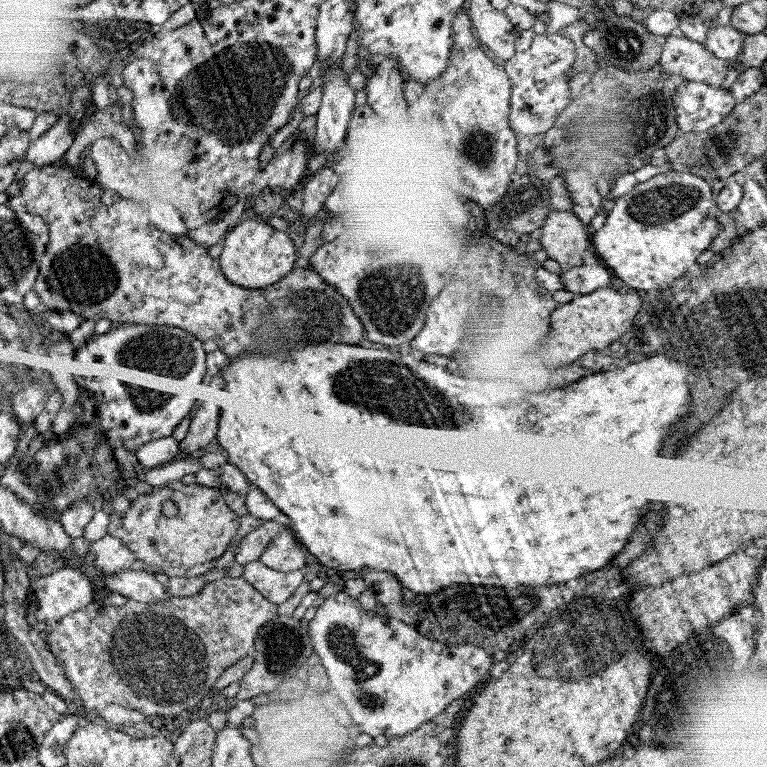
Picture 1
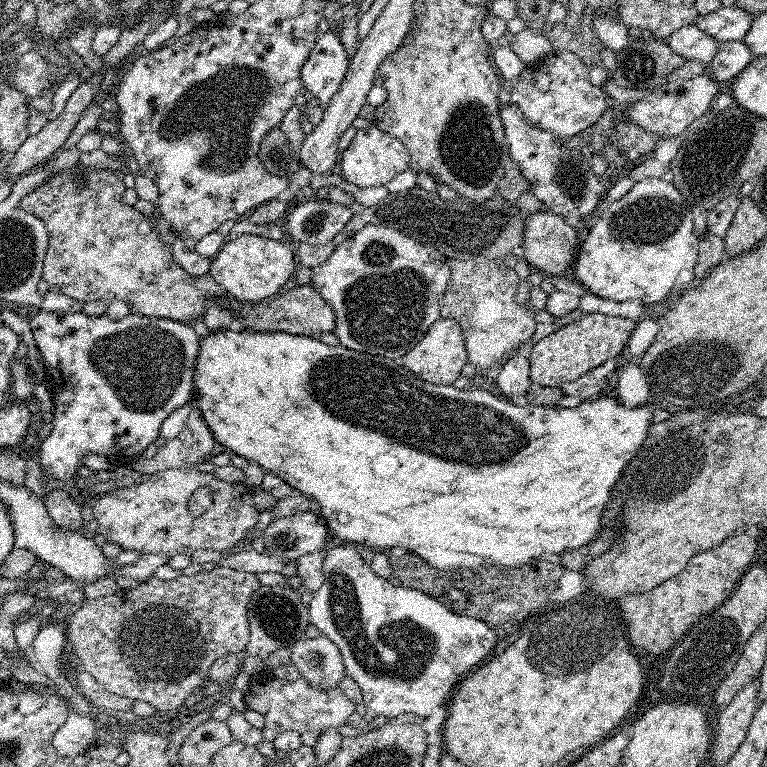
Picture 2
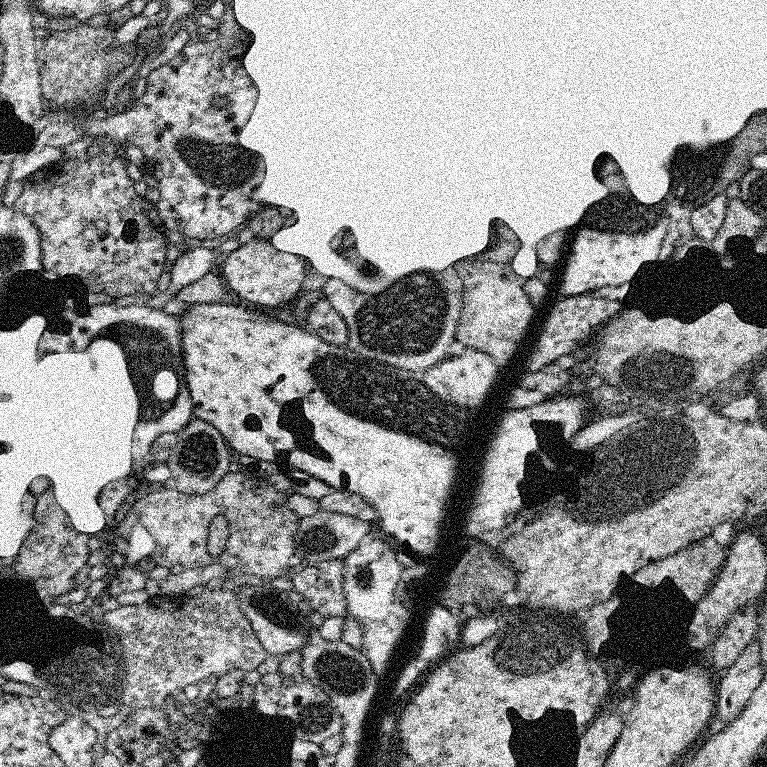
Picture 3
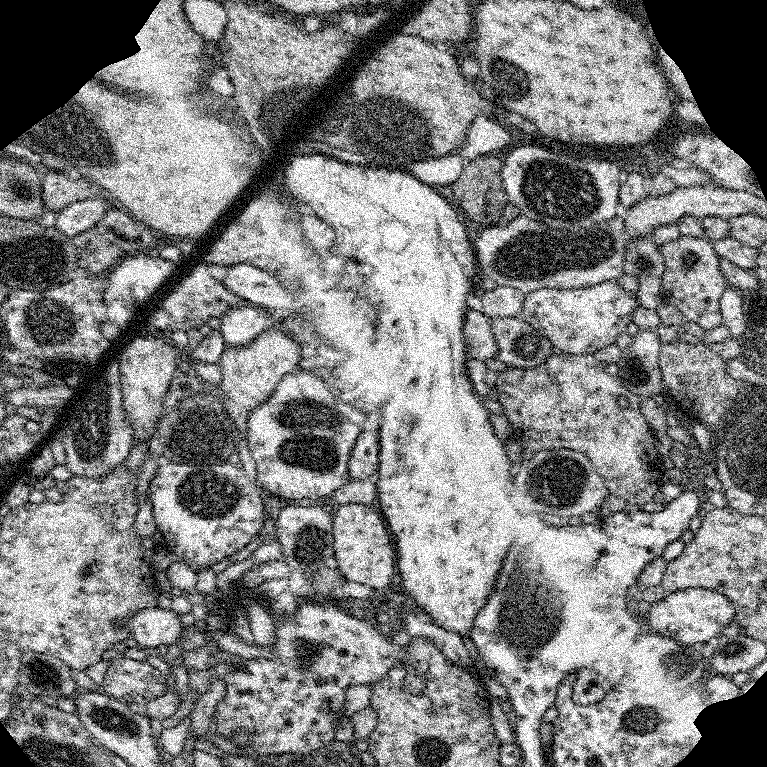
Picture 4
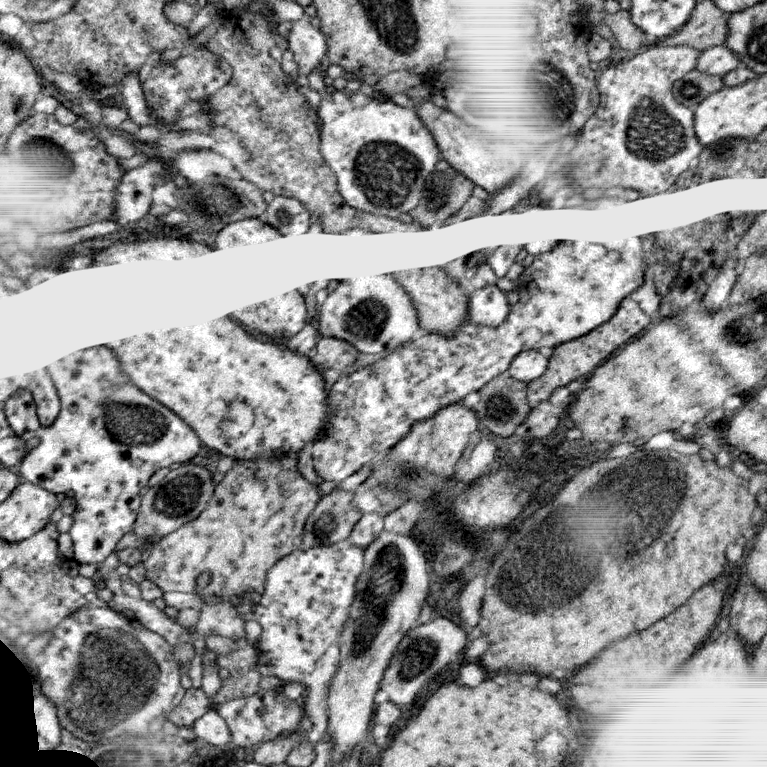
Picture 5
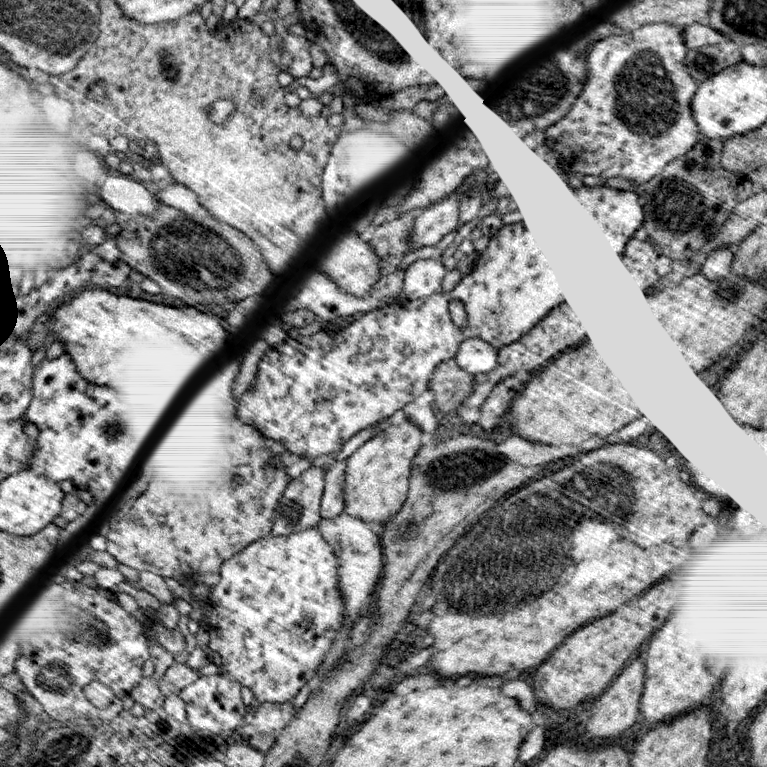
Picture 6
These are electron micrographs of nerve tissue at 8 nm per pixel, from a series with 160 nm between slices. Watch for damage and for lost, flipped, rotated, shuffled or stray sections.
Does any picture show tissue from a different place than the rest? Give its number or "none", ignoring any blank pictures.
none

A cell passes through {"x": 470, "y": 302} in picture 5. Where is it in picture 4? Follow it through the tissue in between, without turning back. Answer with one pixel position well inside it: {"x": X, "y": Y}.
{"x": 242, "y": 325}

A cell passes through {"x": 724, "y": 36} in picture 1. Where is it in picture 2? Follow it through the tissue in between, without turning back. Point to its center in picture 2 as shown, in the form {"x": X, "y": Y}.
{"x": 690, "y": 42}

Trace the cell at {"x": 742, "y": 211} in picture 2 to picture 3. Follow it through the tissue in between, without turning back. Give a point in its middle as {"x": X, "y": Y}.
{"x": 741, "y": 225}

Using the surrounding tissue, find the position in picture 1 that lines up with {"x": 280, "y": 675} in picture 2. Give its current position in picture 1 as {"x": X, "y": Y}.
{"x": 275, "y": 703}

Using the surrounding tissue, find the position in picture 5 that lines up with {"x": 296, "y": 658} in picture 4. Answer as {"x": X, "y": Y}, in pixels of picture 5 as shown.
{"x": 209, "y": 133}

